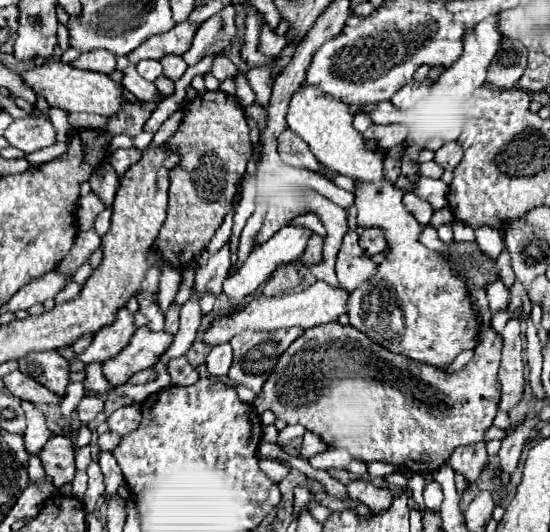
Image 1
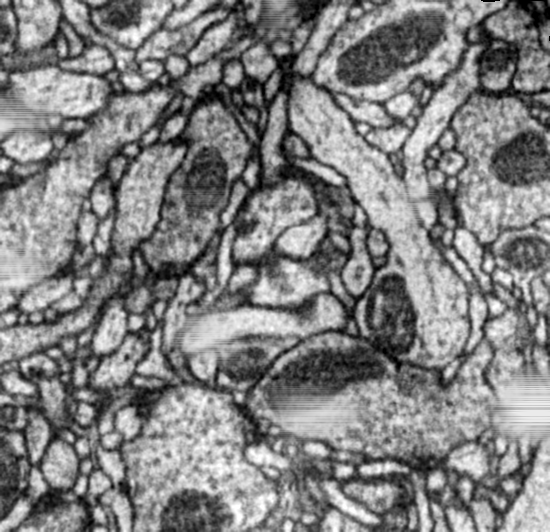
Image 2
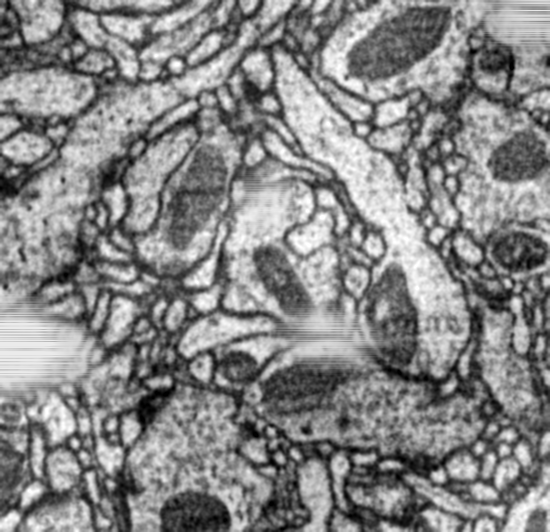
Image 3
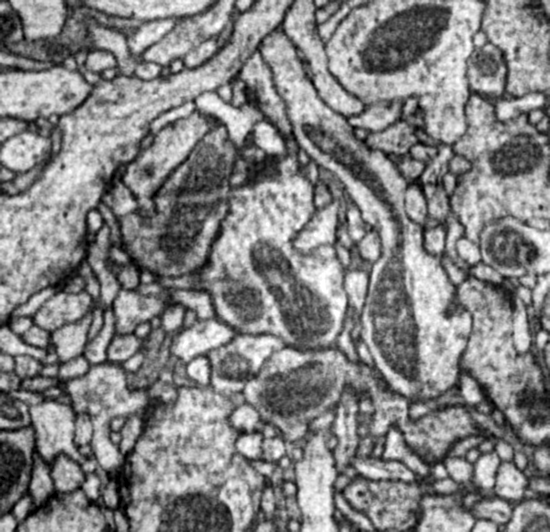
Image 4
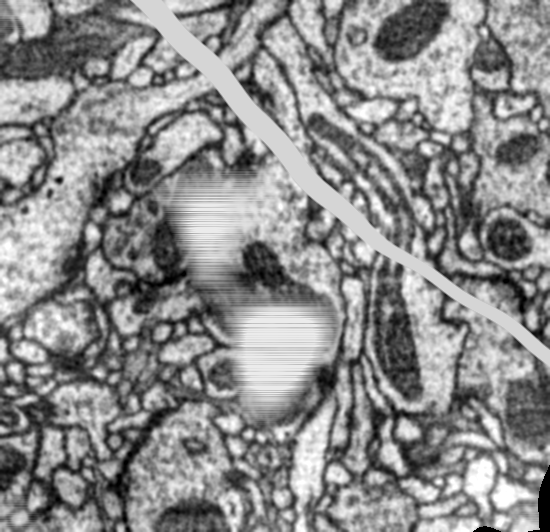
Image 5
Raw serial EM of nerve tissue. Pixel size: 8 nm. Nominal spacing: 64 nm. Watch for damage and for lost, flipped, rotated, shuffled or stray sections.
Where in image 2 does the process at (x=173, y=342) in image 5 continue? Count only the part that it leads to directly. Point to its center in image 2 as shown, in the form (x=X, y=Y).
(x=327, y=314)

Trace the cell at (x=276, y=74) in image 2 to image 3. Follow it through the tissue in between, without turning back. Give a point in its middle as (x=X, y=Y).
(x=268, y=101)

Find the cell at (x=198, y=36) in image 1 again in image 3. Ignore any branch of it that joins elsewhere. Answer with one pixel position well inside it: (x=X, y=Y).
(x=212, y=44)

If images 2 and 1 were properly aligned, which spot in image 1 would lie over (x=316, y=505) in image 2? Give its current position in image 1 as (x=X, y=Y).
(x=322, y=504)

